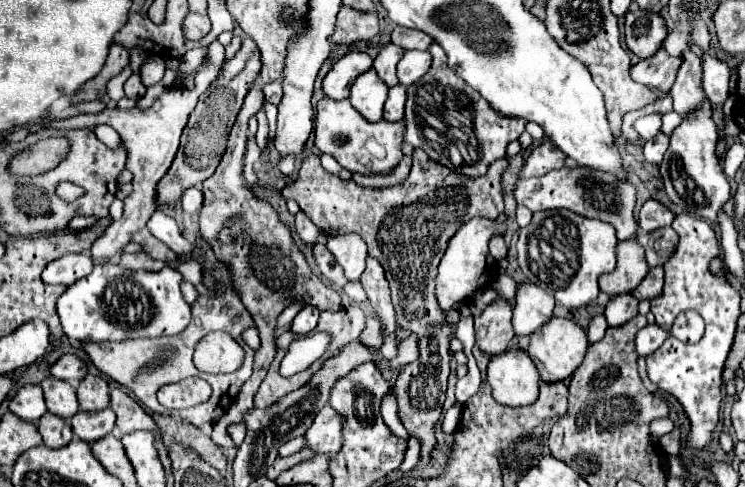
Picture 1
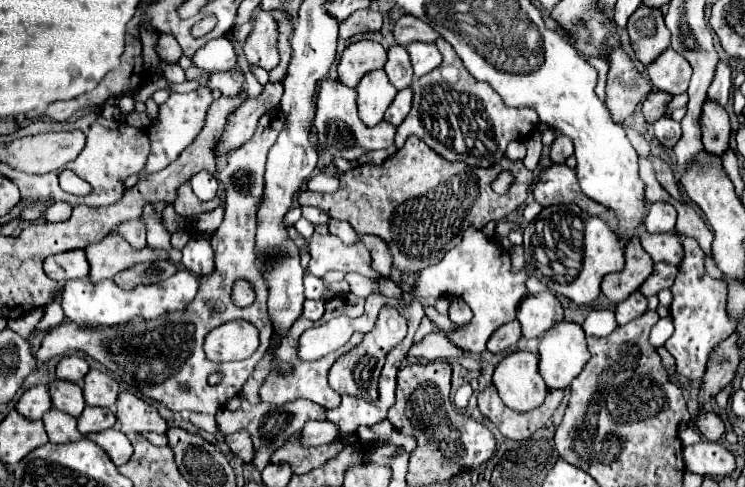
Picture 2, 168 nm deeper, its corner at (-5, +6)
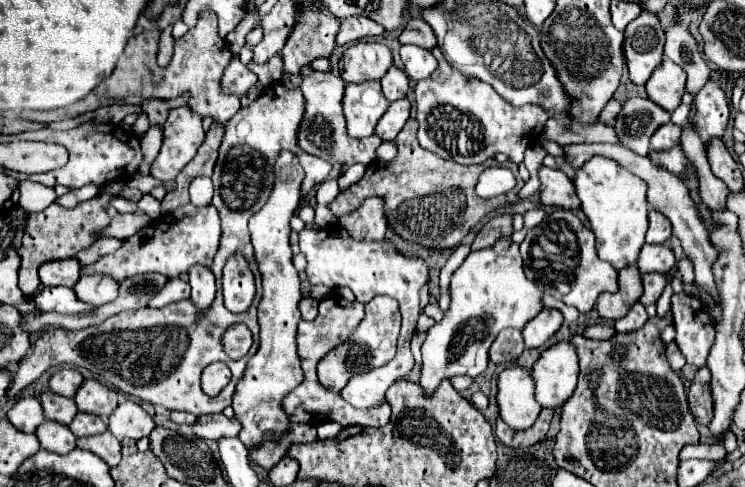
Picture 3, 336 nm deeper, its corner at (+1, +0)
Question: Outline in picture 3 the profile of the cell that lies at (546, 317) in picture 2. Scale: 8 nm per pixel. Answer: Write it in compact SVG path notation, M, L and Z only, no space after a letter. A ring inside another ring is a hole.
M545 308L533 320L529 320L529 324L525 324L525 328L523 328L525 346L541 348L549 338L555 336L555 332L561 328L561 324L563 324L563 314L555 308Z

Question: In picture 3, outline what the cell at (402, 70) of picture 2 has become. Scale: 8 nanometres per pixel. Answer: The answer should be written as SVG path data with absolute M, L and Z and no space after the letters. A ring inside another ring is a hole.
M391 66L387 70L387 74L381 78L381 86L383 86L383 94L389 102L401 100L407 96L409 92L409 78L403 70L399 70L397 66Z

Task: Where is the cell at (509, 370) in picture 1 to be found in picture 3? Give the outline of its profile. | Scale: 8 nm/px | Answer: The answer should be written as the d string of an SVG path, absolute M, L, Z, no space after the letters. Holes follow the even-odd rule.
M513 366L501 372L497 404L501 420L513 430L521 432L535 424L541 404L535 400L535 384L525 368Z

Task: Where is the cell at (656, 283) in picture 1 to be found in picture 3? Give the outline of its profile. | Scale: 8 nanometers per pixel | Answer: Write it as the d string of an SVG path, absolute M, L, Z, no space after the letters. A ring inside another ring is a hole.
M643 274L643 296L641 296L641 304L649 306L655 304L665 288L665 274Z

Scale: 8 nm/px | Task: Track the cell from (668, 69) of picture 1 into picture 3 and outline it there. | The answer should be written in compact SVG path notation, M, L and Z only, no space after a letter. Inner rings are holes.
M665 58L661 68L657 68L657 72L653 72L649 82L645 84L647 96L663 110L673 112L681 104L681 96L685 92L685 80L687 74L681 70L681 66Z

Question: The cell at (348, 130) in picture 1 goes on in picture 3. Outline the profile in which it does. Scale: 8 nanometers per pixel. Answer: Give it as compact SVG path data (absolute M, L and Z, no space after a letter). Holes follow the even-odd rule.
M301 66L299 74L301 74L299 90L303 92L303 98L305 98L305 114L297 130L299 148L331 162L339 170L345 170L355 162L361 162L365 166L371 164L375 160L375 150L381 144L381 138L375 134L363 140L353 140L351 136L347 136L345 116L341 112L341 100L343 100L343 88L345 88L345 82L341 80L341 76L331 72L319 72L319 70L313 70L311 66Z

